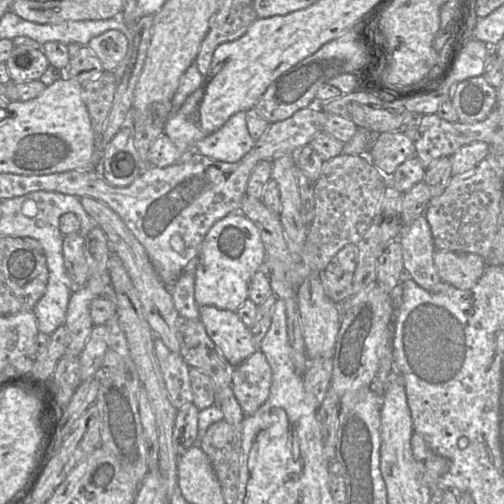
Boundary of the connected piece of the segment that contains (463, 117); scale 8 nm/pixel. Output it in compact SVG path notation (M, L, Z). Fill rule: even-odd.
M483 75L459 82L451 93L451 102L460 123L476 123L488 117L497 105L497 88L491 86Z

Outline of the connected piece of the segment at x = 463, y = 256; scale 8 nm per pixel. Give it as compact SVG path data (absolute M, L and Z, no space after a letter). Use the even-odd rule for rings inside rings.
M436 249L433 259L441 280L461 290L472 288L486 267L484 258L474 253Z

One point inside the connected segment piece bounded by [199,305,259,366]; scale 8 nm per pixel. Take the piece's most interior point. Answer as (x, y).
(233, 338)

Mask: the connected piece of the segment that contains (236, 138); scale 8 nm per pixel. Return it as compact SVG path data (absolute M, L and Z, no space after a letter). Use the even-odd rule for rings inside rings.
M239 111L215 132L197 141L194 150L212 159L234 163L247 154L255 144L250 136L246 112Z

